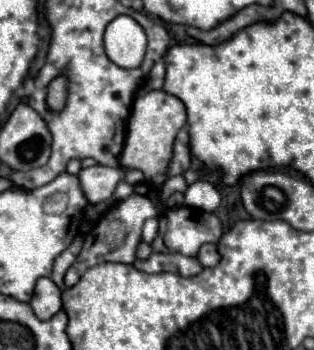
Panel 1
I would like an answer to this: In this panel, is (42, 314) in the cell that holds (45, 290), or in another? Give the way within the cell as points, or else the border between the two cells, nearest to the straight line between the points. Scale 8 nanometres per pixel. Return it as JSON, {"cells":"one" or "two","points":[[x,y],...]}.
{"cells":"one","points":[[43,302]]}

